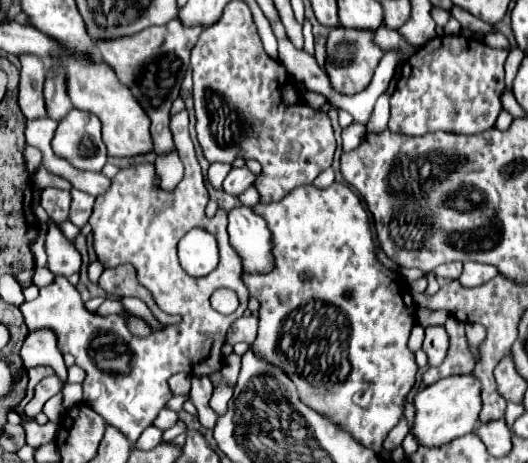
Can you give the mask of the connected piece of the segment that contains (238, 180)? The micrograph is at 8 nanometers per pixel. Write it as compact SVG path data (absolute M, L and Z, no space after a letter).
M242 167L242 169L232 169L228 173L228 177L224 179L224 191L226 193L232 193L232 195L240 195L244 193L248 187L252 187L256 181L256 175L248 169L248 167Z

